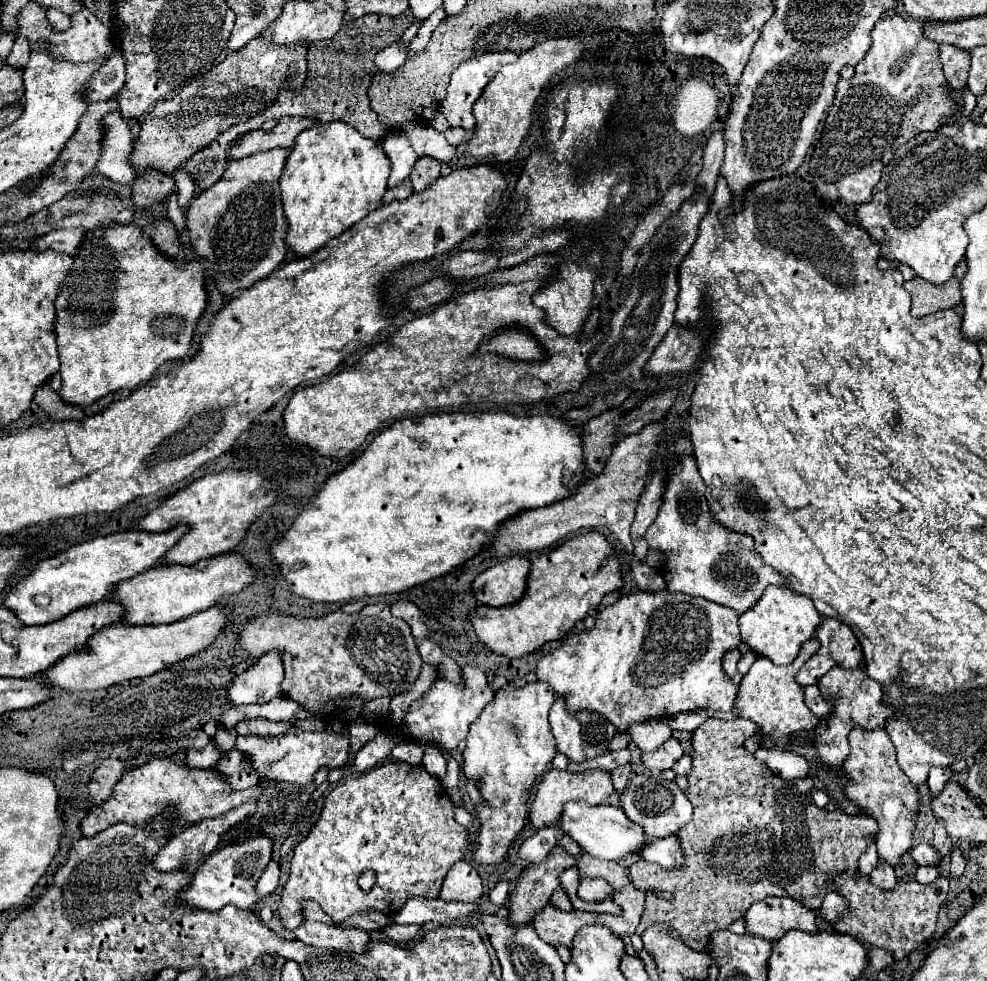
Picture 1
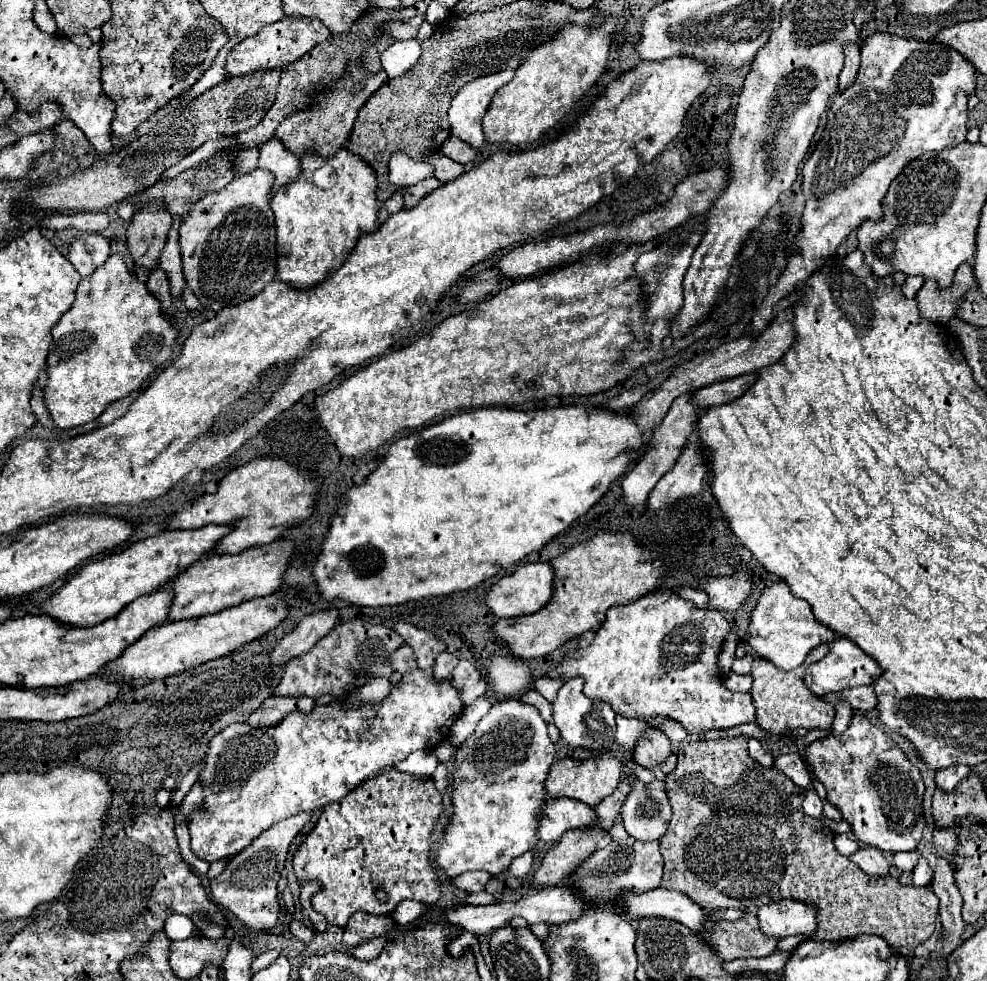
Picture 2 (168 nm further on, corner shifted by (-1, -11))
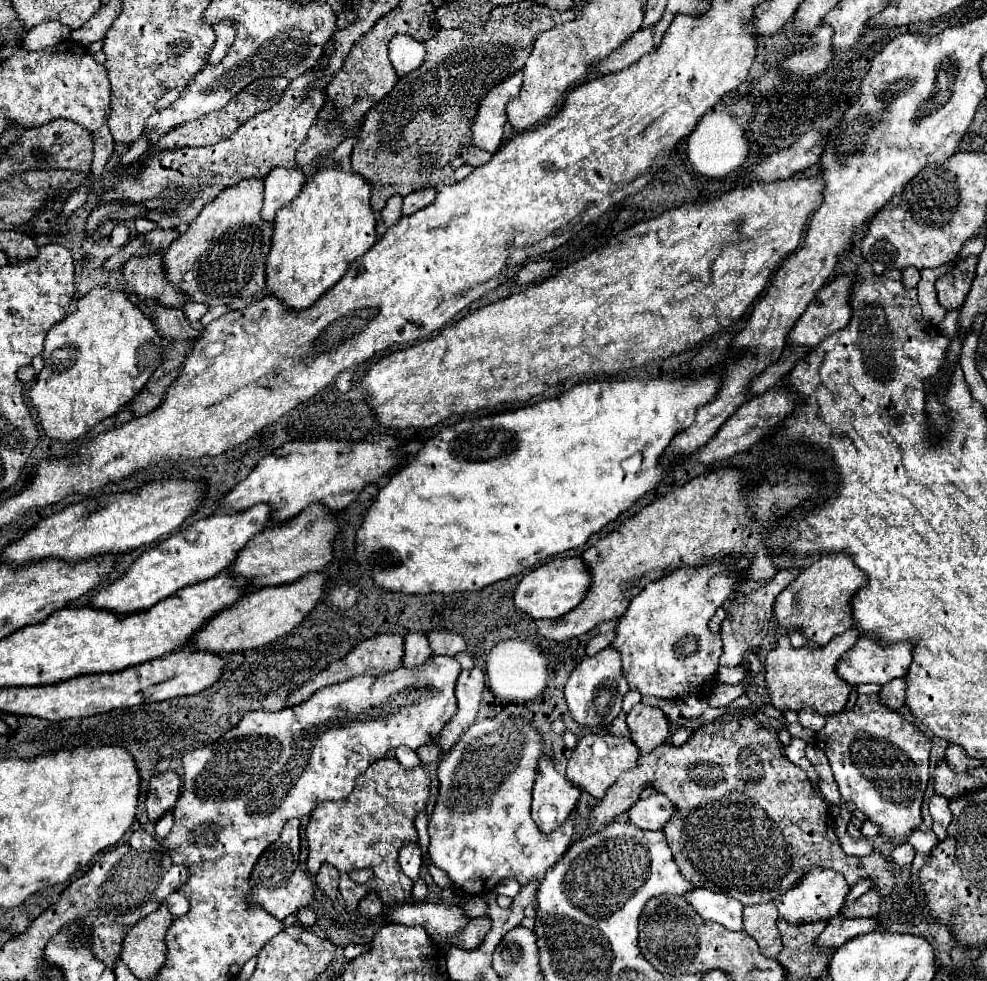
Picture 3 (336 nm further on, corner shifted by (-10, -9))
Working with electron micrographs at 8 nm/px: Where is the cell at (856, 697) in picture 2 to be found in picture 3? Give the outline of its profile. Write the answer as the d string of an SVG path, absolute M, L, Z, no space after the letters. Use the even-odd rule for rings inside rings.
M896 678L888 684L882 686L880 690L880 698L886 706L894 708L894 710L900 710L904 706L904 694L906 694L906 682L904 678Z

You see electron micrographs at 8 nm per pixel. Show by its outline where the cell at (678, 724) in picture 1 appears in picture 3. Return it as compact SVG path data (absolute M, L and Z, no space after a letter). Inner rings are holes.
M858 694L858 700L850 710L828 716L826 726L814 734L812 744L826 754L840 794L854 802L870 822L880 824L880 834L892 840L906 840L908 834L920 826L920 806L928 784L928 756L932 740L914 722L904 720L898 710L884 706L880 702L880 694Z

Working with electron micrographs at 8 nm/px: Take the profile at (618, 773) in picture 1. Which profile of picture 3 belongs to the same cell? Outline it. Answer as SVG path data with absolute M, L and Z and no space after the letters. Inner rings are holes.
M750 716L732 718L728 722L716 720L700 724L686 744L672 746L670 742L664 742L664 746L658 746L652 750L652 754L640 754L636 768L624 772L606 792L604 800L600 800L600 804L590 812L590 832L602 830L616 816L626 813L648 786L654 786L654 790L666 794L676 808L676 814L664 826L664 836L682 876L694 886L724 892L740 900L744 906L764 904L790 890L810 866L822 866L844 874L850 886L854 886L860 878L870 876L874 878L876 888L880 888L880 894L888 894L888 900L892 900L893 863L884 860L878 852L864 857L844 854L836 834L832 834L832 812L828 810L826 802L814 794L808 774L794 766L780 752L780 742L770 734L770 730Z

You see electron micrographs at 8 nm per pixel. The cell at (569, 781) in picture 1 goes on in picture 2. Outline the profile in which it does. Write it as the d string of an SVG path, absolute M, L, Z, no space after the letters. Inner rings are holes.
M609 752L595 754L595 756L587 758L583 764L577 764L573 758L567 756L567 758L557 760L551 766L549 776L545 780L545 790L547 790L547 796L553 796L553 798L555 796L567 796L567 798L579 800L579 802L593 808L603 798L611 796L611 792L615 792L619 780L621 780L621 762Z

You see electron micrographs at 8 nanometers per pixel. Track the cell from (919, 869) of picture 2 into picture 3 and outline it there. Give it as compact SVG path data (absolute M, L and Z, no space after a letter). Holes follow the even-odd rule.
M914 830L910 836L908 836L908 842L914 844L914 848L918 852L924 852L924 854L930 854L930 850L936 846L938 838L932 830Z

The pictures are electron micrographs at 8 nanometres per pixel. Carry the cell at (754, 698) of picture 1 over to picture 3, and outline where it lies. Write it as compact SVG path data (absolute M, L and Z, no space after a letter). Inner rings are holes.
M850 628L844 634L832 638L832 642L828 642L826 646L808 644L804 648L792 648L788 636L782 636L776 648L770 650L766 656L766 686L772 698L772 706L778 710L790 708L796 712L808 706L822 716L844 710L852 686L842 678L838 678L836 662L846 650L850 650L856 644L858 638L860 638L860 632L856 628Z

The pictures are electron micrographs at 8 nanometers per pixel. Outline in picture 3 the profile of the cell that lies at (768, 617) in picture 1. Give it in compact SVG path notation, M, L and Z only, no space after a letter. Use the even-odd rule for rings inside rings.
M844 552L824 554L810 568L802 570L802 574L776 598L776 618L778 618L778 636L790 634L790 628L800 626L804 636L810 642L820 646L828 644L834 636L844 634L854 626L850 602L854 594L866 586L866 574L852 562L852 558Z

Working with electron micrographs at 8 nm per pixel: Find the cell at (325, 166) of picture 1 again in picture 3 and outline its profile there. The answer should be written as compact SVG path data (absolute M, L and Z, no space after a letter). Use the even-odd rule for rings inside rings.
M324 168L310 180L300 196L288 206L280 208L274 218L272 250L268 254L266 288L290 310L304 310L312 306L326 290L330 290L348 270L348 266L360 258L376 242L376 220L370 208L370 186L364 178L342 168Z

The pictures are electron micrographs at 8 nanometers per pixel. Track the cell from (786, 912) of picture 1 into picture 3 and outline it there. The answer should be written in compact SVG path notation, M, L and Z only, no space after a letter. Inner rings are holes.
M816 866L808 874L804 874L804 878L800 882L796 882L796 886L792 886L792 890L788 890L780 898L776 898L776 906L778 906L780 918L784 918L790 924L830 920L844 906L848 892L850 892L850 886L840 872Z

